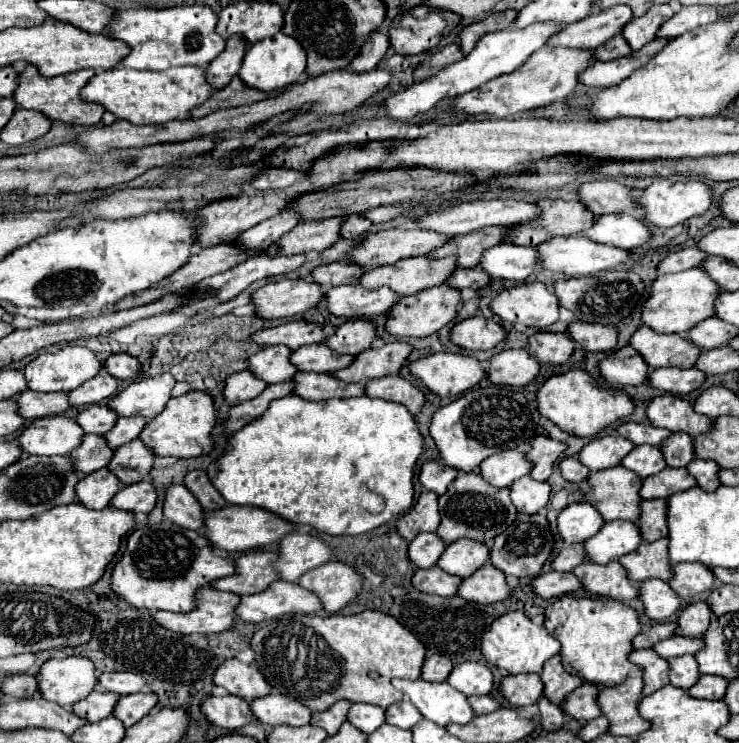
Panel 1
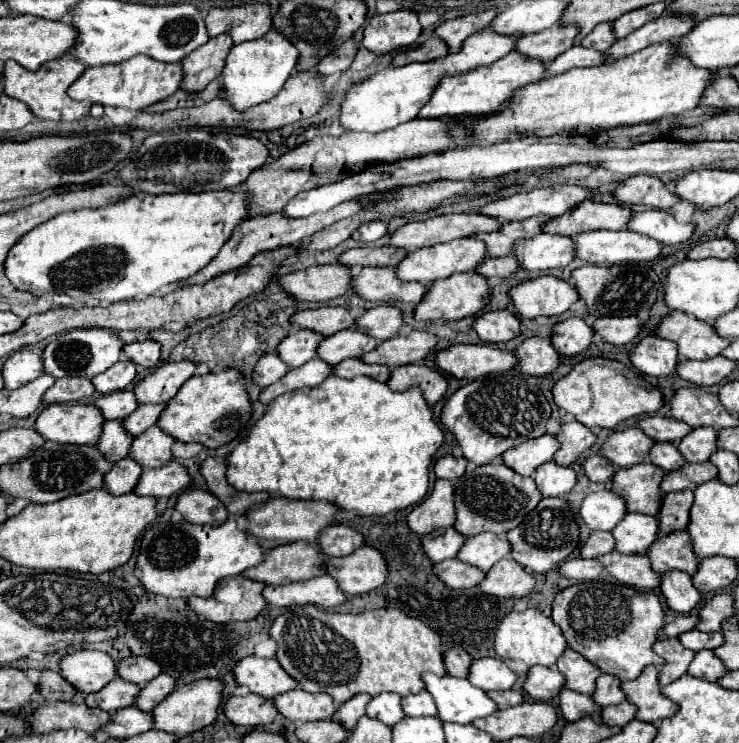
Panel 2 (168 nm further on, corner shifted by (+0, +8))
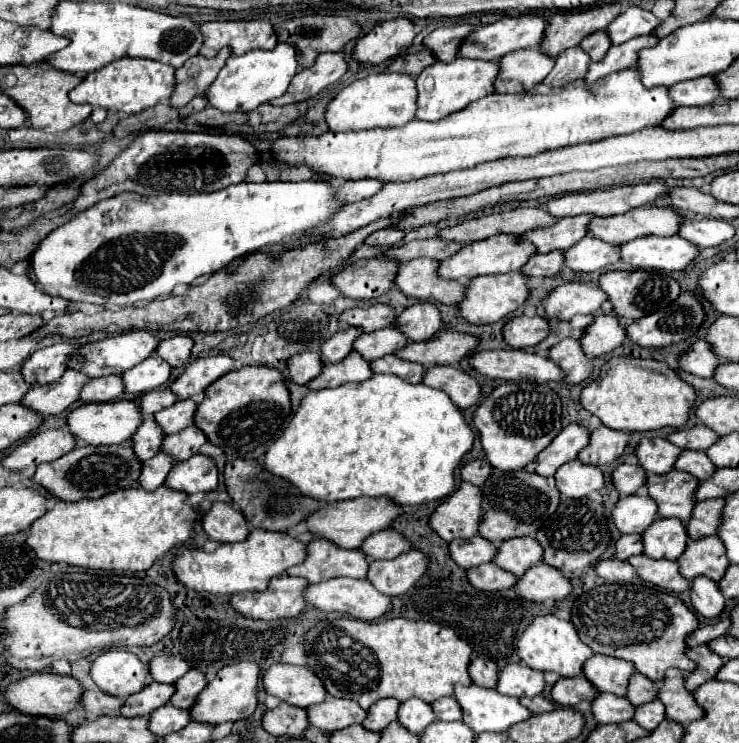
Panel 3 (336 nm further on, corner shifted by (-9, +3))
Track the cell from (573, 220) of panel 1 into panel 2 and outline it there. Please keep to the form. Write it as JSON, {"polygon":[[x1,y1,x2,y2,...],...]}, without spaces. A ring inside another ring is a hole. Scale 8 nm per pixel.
{"polygon":[[589,200,573,208,569,214,553,218,547,226,543,226,543,232,573,236,585,230,625,230,631,216,631,208]]}

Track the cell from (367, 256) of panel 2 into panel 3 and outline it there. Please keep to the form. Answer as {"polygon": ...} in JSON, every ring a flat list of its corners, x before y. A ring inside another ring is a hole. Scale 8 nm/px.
{"polygon":[[426,239,426,241,410,241,408,245,400,245,400,247,392,247,386,251,386,257,392,261,410,261,416,257,428,257,428,259,448,259,452,255,452,251,458,251,460,245,458,243,446,243,444,239]]}

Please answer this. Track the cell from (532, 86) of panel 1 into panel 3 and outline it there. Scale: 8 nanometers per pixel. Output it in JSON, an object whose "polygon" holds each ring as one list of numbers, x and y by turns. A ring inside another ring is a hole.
{"polygon":[[458,57,452,63,436,61,434,65,426,67,416,79,418,87,418,119,422,121,440,121,446,115,466,109,472,101,478,101,486,95,494,93,494,83,500,75,500,65,496,61,482,61,482,59,468,59]]}

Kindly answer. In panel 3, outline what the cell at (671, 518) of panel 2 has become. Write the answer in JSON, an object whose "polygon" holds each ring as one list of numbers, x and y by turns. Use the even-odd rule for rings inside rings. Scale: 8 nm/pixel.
{"polygon":[[706,499,694,503,694,513,686,523,686,533,690,539,700,539,714,535,718,527,718,511,722,511,722,499]]}

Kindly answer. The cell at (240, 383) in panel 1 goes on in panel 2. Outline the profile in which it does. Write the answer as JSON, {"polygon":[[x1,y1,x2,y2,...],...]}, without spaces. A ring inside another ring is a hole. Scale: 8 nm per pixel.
{"polygon":[[263,354,253,370,253,382,261,388,271,386,289,372,289,366,277,354]]}

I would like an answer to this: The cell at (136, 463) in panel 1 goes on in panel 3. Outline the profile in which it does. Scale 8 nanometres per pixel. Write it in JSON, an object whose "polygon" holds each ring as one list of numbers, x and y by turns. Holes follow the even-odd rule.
{"polygon":[[186,427,180,433,166,435,160,451,170,455,176,463,180,463,180,461,186,461,192,455,196,455,204,443,206,443,206,437,202,437,202,431,198,431,196,427]]}

